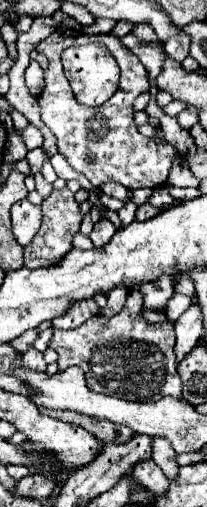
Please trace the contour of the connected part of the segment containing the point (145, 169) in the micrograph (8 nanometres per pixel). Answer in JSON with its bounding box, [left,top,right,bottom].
[37,32,175,190]

